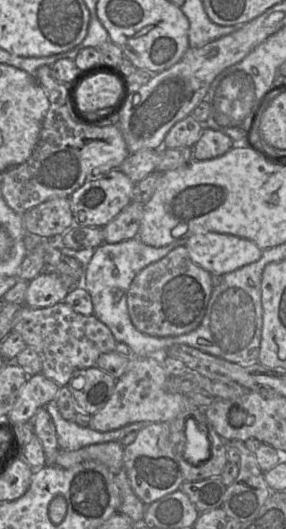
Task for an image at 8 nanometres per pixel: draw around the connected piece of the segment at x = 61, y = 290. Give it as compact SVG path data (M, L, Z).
M40 273L29 282L26 305L31 308L45 308L65 300L69 290L57 273Z

